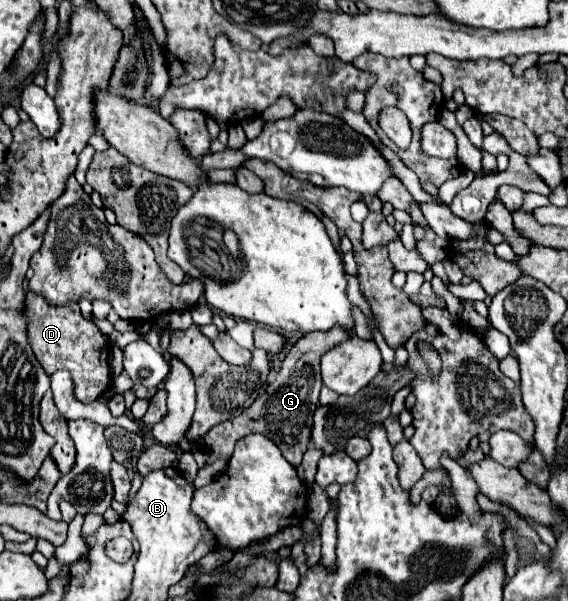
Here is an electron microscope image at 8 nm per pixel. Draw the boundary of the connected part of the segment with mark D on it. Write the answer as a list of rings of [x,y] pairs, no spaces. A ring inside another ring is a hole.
[[[28,291],[26,293],[26,317],[28,317],[28,341],[50,375],[56,369],[66,369],[74,377],[74,393],[78,401],[92,403],[98,399],[110,385],[110,365],[108,365],[108,347],[110,339],[100,329],[82,317],[78,303],[52,305],[42,295]],[[100,345],[102,345],[102,361],[100,361]]]

